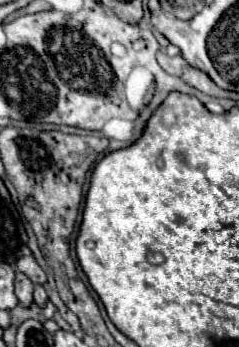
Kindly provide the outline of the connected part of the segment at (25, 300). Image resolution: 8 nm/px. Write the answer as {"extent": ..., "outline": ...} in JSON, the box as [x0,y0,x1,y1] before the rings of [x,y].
{"extent":[16,272,34,306],"outline":[[[16,272],[16,296],[20,300],[20,304],[24,306],[30,306],[32,304],[32,290],[34,290],[34,284],[30,282],[30,278],[22,272]]]}

